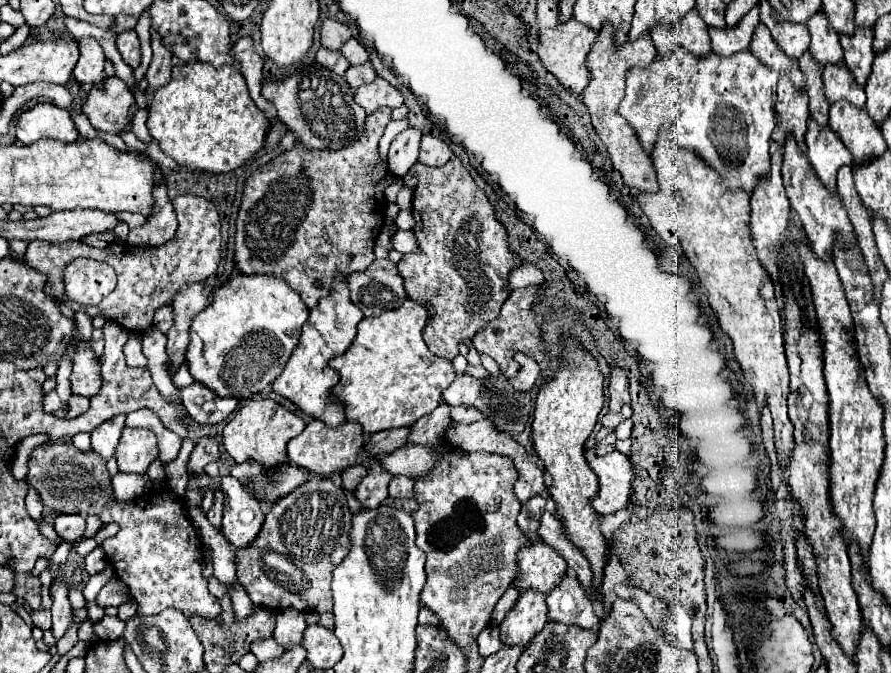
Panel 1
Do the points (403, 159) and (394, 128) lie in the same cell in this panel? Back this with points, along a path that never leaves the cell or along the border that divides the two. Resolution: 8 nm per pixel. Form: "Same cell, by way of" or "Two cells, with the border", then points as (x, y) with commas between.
Two cells, with the border (386, 164), (389, 147), (391, 147), (393, 139), (410, 126)

